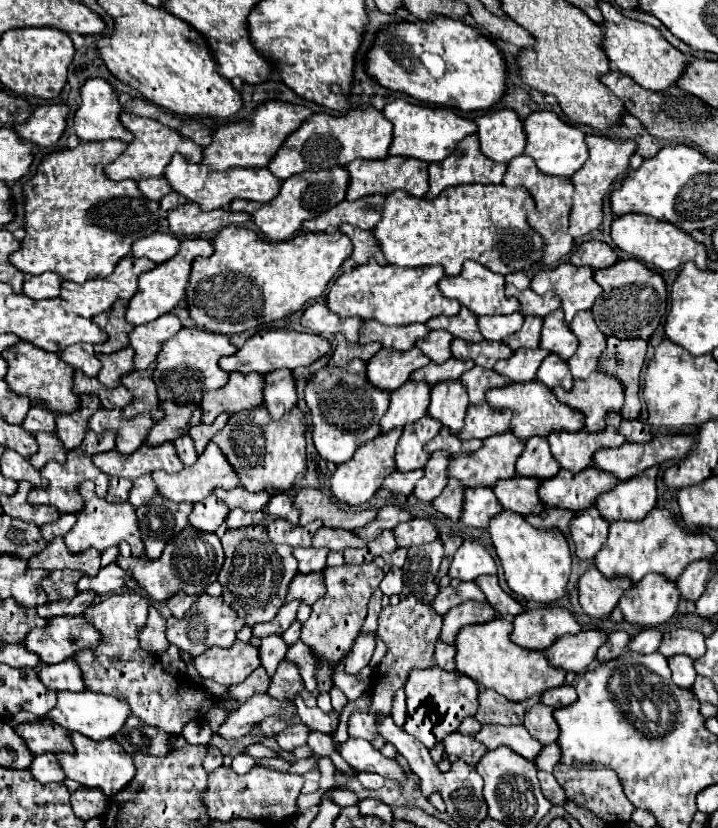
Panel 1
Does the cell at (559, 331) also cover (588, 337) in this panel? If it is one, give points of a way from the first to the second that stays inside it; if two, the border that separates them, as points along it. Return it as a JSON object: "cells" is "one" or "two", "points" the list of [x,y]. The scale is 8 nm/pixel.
{"cells":"two","points":[[567,361],[571,359],[571,356],[575,354],[579,347],[579,339],[573,334],[569,325]]}

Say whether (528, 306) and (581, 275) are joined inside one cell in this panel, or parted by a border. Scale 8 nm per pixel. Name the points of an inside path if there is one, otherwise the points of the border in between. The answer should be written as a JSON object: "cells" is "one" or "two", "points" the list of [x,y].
{"cells":"two","points":[[531,287],[537,294],[545,294],[545,292],[548,291],[556,292],[559,295],[559,298],[561,299],[561,307]]}

